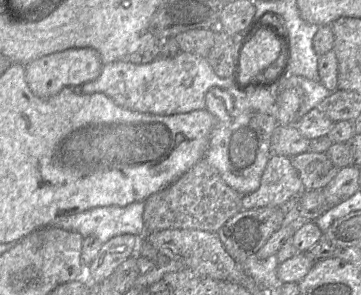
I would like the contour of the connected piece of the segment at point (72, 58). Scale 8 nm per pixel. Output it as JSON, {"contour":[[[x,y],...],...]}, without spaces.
{"contour":[[[71,48],[40,57],[25,66],[25,80],[39,98],[49,98],[65,87],[80,86],[95,80],[101,73],[103,63],[93,48]]]}

